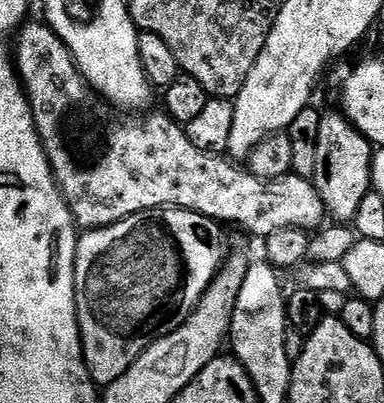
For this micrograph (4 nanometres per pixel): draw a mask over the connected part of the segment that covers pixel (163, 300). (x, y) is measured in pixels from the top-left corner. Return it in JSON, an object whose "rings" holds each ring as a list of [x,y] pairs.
{"rings":[[[152,208],[149,212],[139,212],[133,216],[122,218],[105,228],[93,228],[85,231],[76,241],[76,269],[74,270],[74,286],[76,287],[76,317],[80,327],[80,341],[84,347],[84,361],[88,367],[88,373],[92,376],[93,384],[107,386],[113,384],[130,366],[143,354],[148,347],[160,336],[170,334],[178,326],[186,322],[186,318],[198,306],[198,302],[206,294],[206,290],[212,284],[212,279],[220,273],[229,259],[228,240],[224,237],[225,229],[217,221],[211,220],[197,212],[191,212],[185,208]]]}

